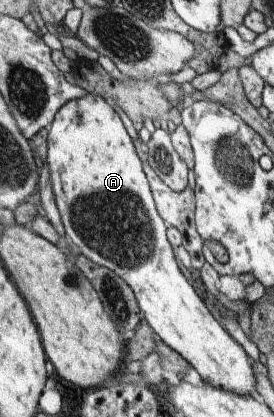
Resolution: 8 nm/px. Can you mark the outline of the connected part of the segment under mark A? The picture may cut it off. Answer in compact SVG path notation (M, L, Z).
M98 94L67 101L58 110L49 127L46 163L50 166L53 194L65 235L80 247L83 256L114 271L134 290L143 319L150 324L156 337L182 355L206 384L239 396L257 396L253 360L212 316L178 266L166 237L168 226L156 211L148 178L132 141L120 114Z

